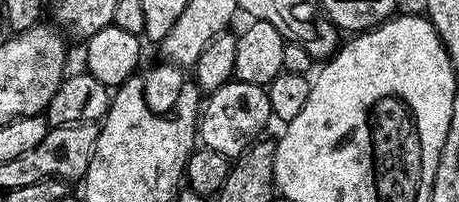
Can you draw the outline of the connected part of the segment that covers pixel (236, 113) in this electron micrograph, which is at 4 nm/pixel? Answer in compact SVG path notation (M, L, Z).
M233 80L207 95L198 114L198 138L207 149L222 152L222 156L235 160L243 150L248 149L263 135L260 133L272 121L267 89L258 84Z

